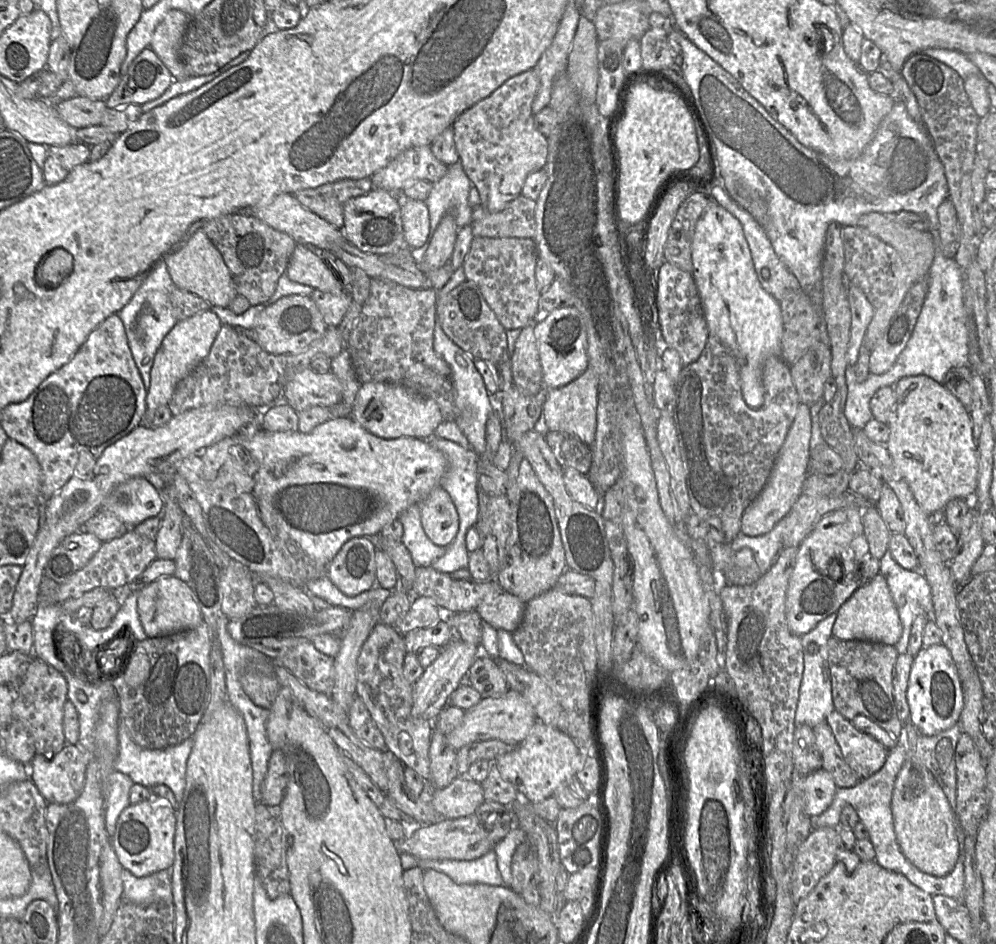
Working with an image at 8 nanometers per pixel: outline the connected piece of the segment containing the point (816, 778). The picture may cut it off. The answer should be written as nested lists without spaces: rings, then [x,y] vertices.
[[[820,768],[803,777],[805,812],[818,816],[832,803],[837,786],[829,772]]]

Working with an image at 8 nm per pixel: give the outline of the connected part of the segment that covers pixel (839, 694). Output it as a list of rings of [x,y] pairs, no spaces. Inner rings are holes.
[[[834,636],[829,638],[827,647],[835,710],[850,721],[857,715],[863,715],[893,737],[898,738],[904,725],[899,718],[893,697],[892,672],[899,655],[895,647],[868,640],[840,640]]]

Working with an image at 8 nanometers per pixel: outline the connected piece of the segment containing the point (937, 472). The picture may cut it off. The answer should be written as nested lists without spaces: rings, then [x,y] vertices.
[[[926,375],[904,377],[894,390],[895,408],[888,423],[886,448],[922,511],[938,517],[950,500],[972,500],[978,451],[969,410],[943,384]]]

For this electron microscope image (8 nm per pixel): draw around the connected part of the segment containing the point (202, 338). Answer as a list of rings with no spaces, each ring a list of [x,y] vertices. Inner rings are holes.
[[[207,310],[177,322],[164,337],[155,354],[150,372],[150,385],[146,393],[146,413],[143,416],[144,427],[150,427],[154,413],[168,404],[178,383],[206,358],[221,325],[217,315]]]

